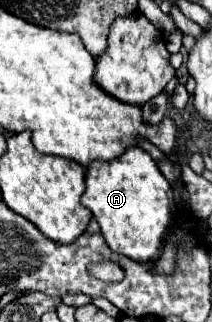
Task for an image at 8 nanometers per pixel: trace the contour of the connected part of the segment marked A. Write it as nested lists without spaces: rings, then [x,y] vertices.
[[[130,146],[122,156],[102,162],[94,160],[86,168],[86,190],[82,204],[90,208],[100,224],[106,244],[116,252],[136,262],[146,262],[160,256],[164,234],[174,222],[176,204],[168,180],[158,170],[156,162],[140,146]]]

